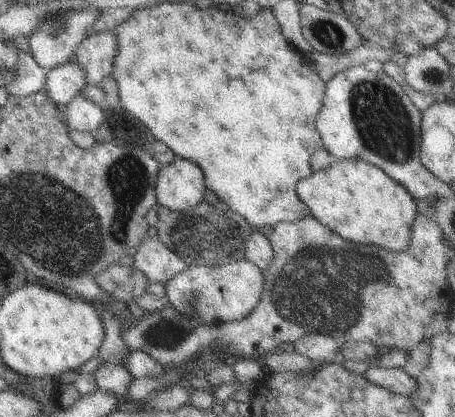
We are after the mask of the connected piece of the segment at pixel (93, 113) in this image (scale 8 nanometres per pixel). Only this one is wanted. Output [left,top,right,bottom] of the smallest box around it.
[63,94,105,133]

